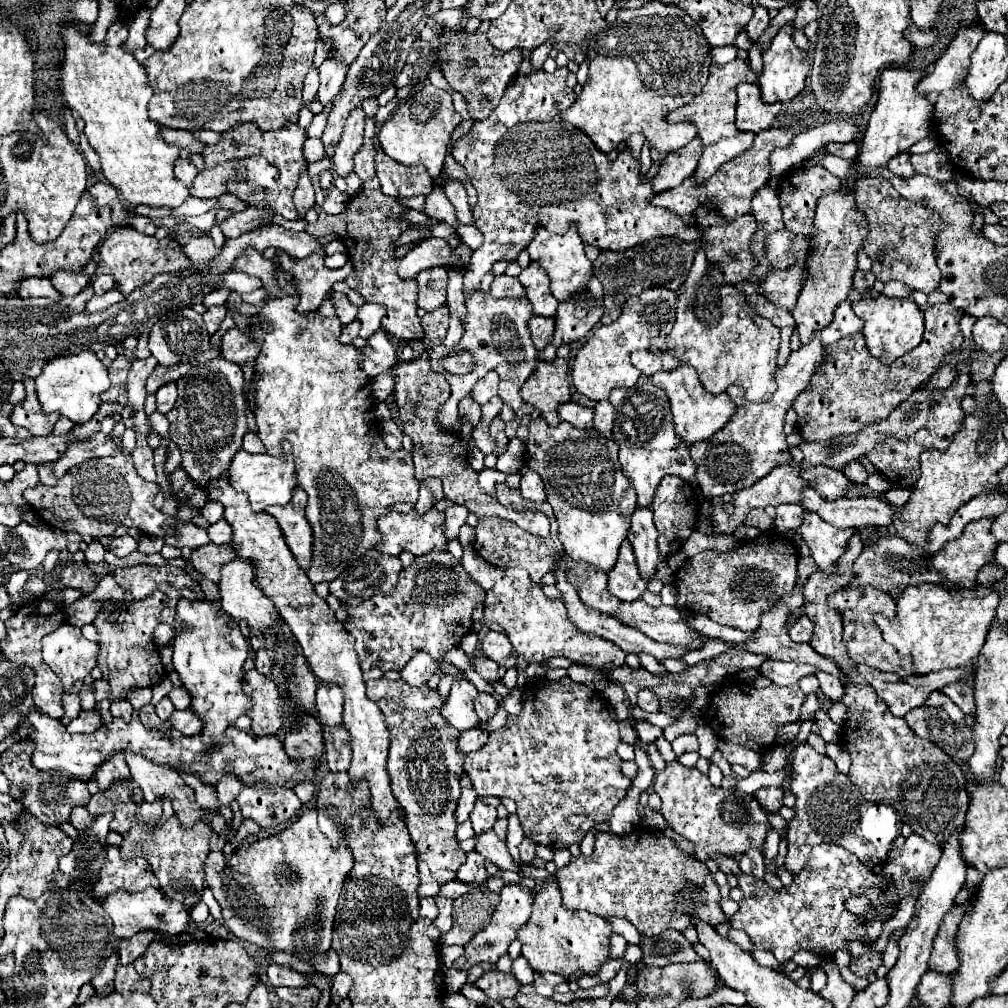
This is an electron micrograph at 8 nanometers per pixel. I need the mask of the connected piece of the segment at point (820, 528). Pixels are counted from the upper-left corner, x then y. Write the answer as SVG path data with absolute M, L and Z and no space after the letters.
M804 510L800 536L808 544L810 554L820 570L832 572L836 568L836 560L844 554L844 548L852 534L852 528L832 528L832 524L820 520L814 512Z

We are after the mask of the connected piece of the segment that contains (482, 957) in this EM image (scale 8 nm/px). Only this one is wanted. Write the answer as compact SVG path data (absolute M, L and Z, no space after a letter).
M506 884L502 888L502 894L500 894L500 902L492 914L492 922L482 928L482 932L478 932L466 946L464 946L464 958L456 958L452 968L448 970L446 974L446 986L448 990L460 990L464 986L464 980L468 976L468 970L476 964L496 964L500 956L506 954L510 942L516 938L516 932L520 926L524 926L530 918L530 908L532 908L532 892L522 888L520 884Z

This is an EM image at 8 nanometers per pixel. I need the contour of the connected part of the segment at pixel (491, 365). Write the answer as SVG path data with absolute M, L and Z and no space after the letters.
M480 290L472 292L470 296L466 296L466 316L462 318L462 326L464 326L464 336L456 347L450 350L472 350L474 354L474 360L476 360L476 368L466 374L466 376L456 376L456 374L448 374L444 368L442 368L443 353L446 349L443 349L443 345L430 348L428 353L430 358L431 368L446 376L450 388L452 388L452 394L448 398L448 402L444 402L444 406L440 408L438 412L438 422L440 426L448 432L448 428L452 428L452 432L458 434L460 430L460 418L458 418L458 402L472 390L474 384L486 372L496 371L500 374L500 386L498 386L498 396L514 410L514 420L512 422L506 422L506 436L512 438L516 434L516 428L520 426L520 420L526 416L526 414L532 414L532 404L524 402L518 394L520 386L528 380L528 376L534 372L536 368L536 348L532 346L532 340L530 340L530 332L528 332L528 320L532 316L532 304L528 302L526 296L522 298L492 298L490 294L482 294Z

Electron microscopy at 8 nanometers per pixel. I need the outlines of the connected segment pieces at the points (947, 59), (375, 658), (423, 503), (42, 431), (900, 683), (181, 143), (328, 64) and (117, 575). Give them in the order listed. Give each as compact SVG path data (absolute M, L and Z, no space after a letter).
M980 26L964 28L958 32L958 36L952 40L948 50L942 54L942 58L934 64L932 72L926 74L916 90L920 94L930 92L942 92L942 90L954 90L962 86L962 82L968 76L970 68L970 56L978 46L978 40L984 36L984 30Z
M432 550L428 554L416 556L414 562L400 572L396 592L374 594L370 600L364 600L358 606L342 604L342 608L348 612L348 622L344 622L344 628L356 638L356 652L362 670L380 668L400 672L420 650L428 652L436 662L442 662L446 652L456 648L472 630L472 612L484 608L484 588L464 570L462 560L454 558L446 550Z
M428 478L428 480L424 480L422 484L420 484L420 498L418 498L418 502L416 502L416 512L420 512L420 514L426 514L438 500L442 500L444 498L444 492L442 492L442 484L440 484L440 480L436 480L436 478Z
M26 378L24 380L24 388L26 388L26 398L16 404L12 408L10 414L10 422L14 426L22 426L28 432L32 432L32 436L48 436L52 434L52 428L58 420L58 414L44 414L40 408L40 402L36 400L36 390L34 390L34 380Z
M860 664L858 672L876 690L878 698L886 702L890 712L894 712L896 716L904 716L908 710L924 704L930 692L942 690L948 682L962 682L968 676L972 676L974 664L968 664L966 668L956 668L950 672L938 672L928 676L908 676L908 678L900 678L892 672L880 672L866 664Z
M162 126L160 128L160 134L164 136L164 142L168 142L168 144L172 144L172 146L178 146L180 150L188 150L188 152L202 152L202 144L190 134L190 132L186 132L186 130L172 130L172 128L166 128L166 126Z
M326 58L324 64L320 66L320 90L318 90L318 100L322 106L328 106L334 96L340 92L346 76L346 66L340 64L340 60Z
M138 564L138 566L130 566L130 568L120 568L114 570L114 580L118 582L118 586L126 592L132 592L134 600L144 600L148 598L152 592L162 590L166 594L166 606L162 612L162 620L164 624L176 628L176 604L178 600L186 598L186 600L204 600L204 592L200 588L200 584L196 580L190 578L190 574L186 574L182 568L172 568L172 566L150 566L150 564Z

